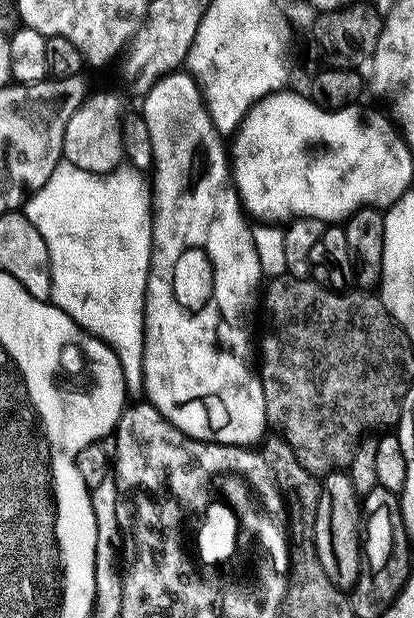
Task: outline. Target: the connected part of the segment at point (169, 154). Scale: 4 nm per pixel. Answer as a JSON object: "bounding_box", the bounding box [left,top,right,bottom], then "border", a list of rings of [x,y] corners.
{"bounding_box":[140,70,268,442],"border":[[[173,70],[160,77],[141,97],[140,111],[144,122],[148,122],[148,134],[152,138],[152,247],[149,249],[150,273],[146,283],[146,325],[144,326],[144,354],[142,355],[142,383],[145,399],[152,403],[184,433],[197,440],[209,442],[261,441],[267,435],[268,421],[264,406],[264,386],[256,367],[256,344],[250,341],[250,311],[260,304],[260,289],[264,277],[260,270],[260,254],[256,254],[256,242],[252,242],[252,224],[242,207],[242,198],[230,167],[228,144],[223,133],[216,130],[210,112],[194,77],[186,70]]]}

